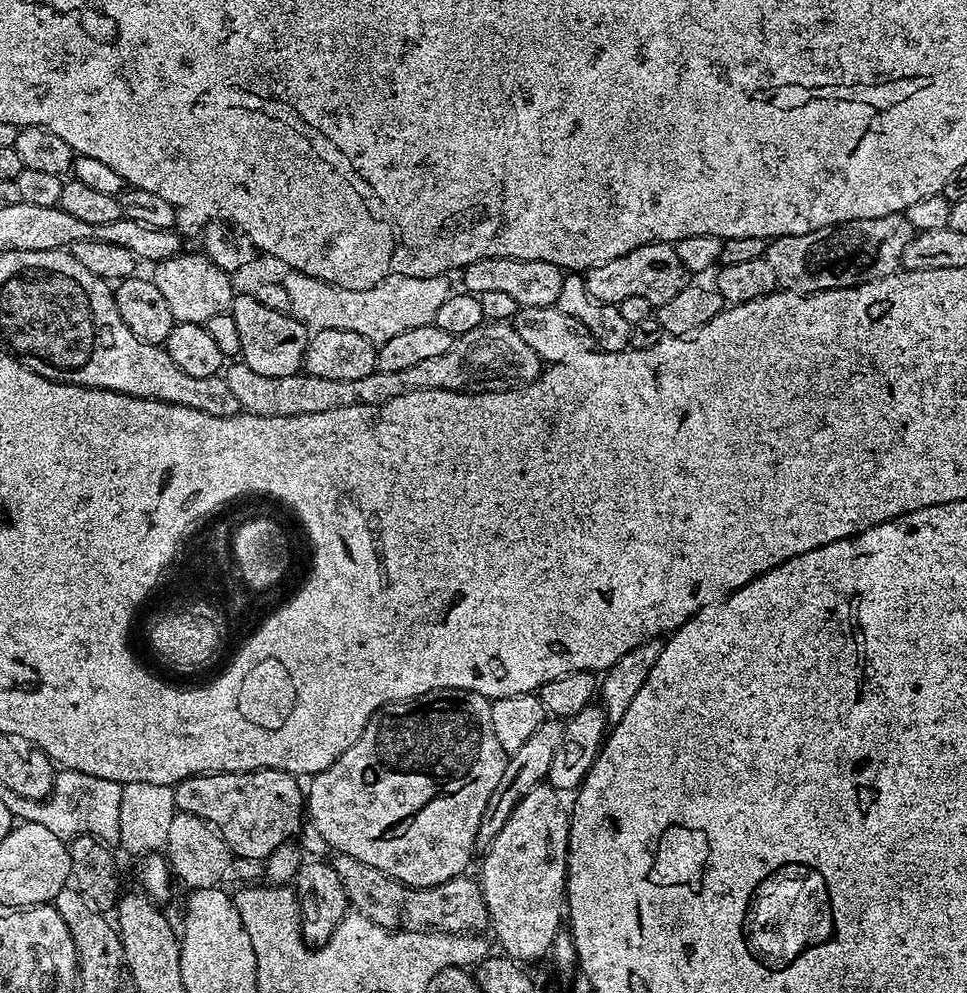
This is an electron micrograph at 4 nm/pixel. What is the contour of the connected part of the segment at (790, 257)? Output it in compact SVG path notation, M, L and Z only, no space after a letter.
M895 212L882 218L847 220L844 224L818 228L810 234L777 236L767 245L766 259L783 291L807 294L831 288L853 288L898 271L902 250L906 250L913 235L914 229L904 213Z

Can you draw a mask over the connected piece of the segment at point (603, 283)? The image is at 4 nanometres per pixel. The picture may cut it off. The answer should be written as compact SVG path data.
M661 242L643 244L630 250L630 254L622 254L622 258L610 258L610 262L588 269L584 281L586 290L590 290L598 302L624 306L627 300L645 300L651 306L659 306L662 302L670 302L670 298L684 288L686 273L675 247Z

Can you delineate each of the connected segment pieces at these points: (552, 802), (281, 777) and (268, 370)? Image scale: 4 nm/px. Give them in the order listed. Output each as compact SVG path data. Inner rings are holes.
M543 784L530 790L519 800L511 811L510 818L503 826L495 840L488 846L488 854L478 875L480 889L483 890L490 932L496 935L500 943L499 951L511 956L517 962L540 960L549 955L554 938L562 930L562 921L566 916L567 867L569 809L562 804L561 795L551 785Z
M263 768L262 770L254 770L253 772L208 772L204 776L191 776L186 778L180 784L175 785L176 806L181 813L186 815L196 815L205 823L214 827L228 844L228 849L233 857L241 856L244 860L257 860L263 862L268 859L270 854L274 854L274 850L278 846L289 843L300 832L300 823L306 820L306 792L302 787L301 781L293 776L291 772L283 772L282 770L274 770L273 768Z
M252 294L233 295L230 311L238 326L238 338L242 341L242 363L250 366L250 370L270 378L295 376L301 371L310 335L309 328L302 321L296 320L289 313L275 312L262 306L262 302L258 302Z

